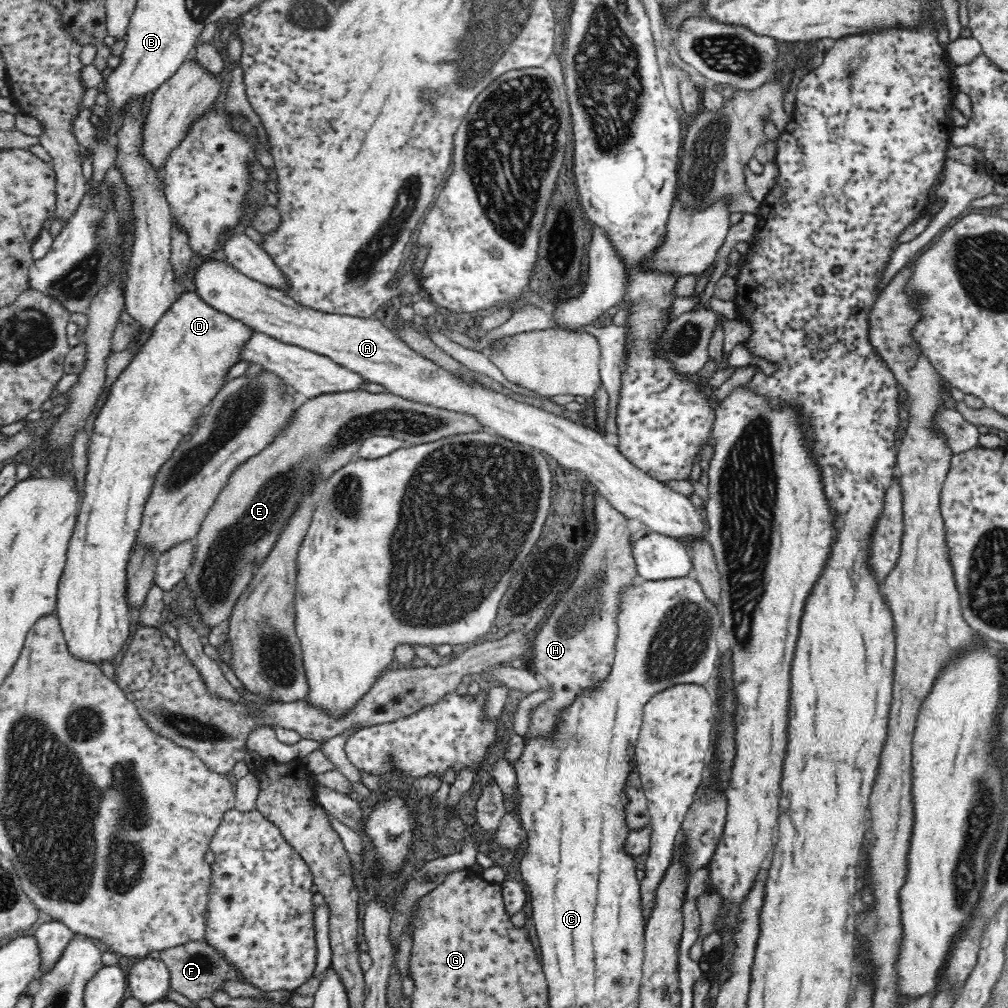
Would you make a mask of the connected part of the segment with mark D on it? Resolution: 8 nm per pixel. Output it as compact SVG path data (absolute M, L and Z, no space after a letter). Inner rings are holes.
M196 291L188 292L164 314L143 344L144 348L112 384L107 402L98 412L87 448L87 475L80 514L67 548L67 562L57 590L56 613L61 629L70 652L79 660L89 660L99 665L102 660L110 660L121 652L130 638L130 612L124 580L152 482L182 438L193 433L200 414L206 412L212 399L224 386L228 370L239 363L237 359L245 346L244 340L248 340L252 332L242 322L217 312L203 302Z

